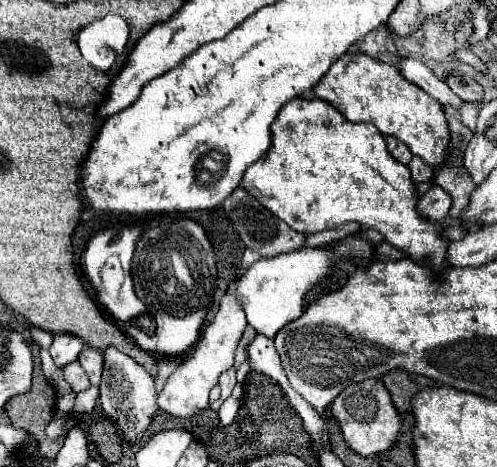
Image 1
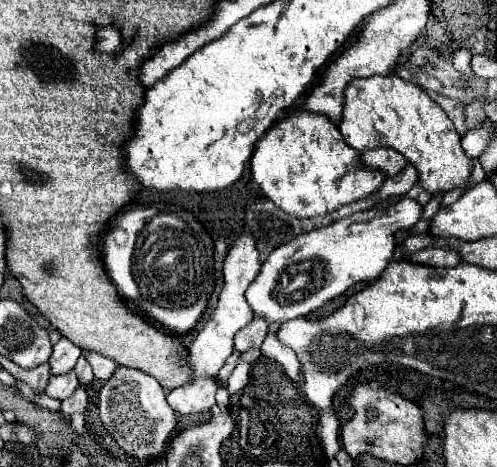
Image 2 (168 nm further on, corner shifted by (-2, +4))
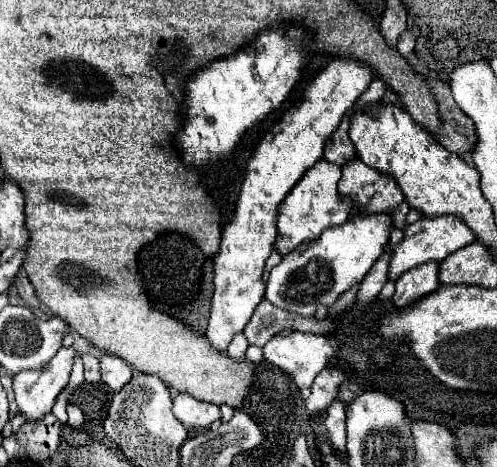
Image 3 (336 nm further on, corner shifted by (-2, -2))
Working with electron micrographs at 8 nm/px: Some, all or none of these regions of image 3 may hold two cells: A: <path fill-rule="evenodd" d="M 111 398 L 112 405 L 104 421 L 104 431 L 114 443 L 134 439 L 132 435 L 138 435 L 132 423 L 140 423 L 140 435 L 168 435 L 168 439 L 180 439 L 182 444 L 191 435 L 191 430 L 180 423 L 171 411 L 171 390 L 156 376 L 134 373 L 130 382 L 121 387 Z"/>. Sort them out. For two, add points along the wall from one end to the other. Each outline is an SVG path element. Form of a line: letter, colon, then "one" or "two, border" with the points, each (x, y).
A: one

